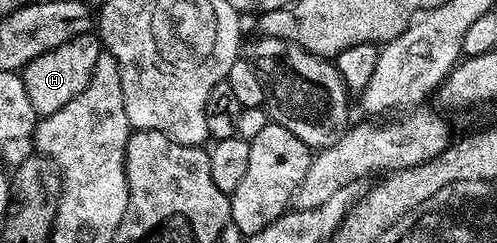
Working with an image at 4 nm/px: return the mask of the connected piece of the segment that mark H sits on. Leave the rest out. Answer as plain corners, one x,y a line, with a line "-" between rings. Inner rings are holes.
87,31
63,42
61,46
47,50
47,54
39,54
20,69
23,90
27,90
27,99
37,111
38,117
50,116
63,110
63,106
67,106
75,94
83,94
83,90
87,90
87,82
91,82
95,62
99,62
102,50
100,39
92,31

